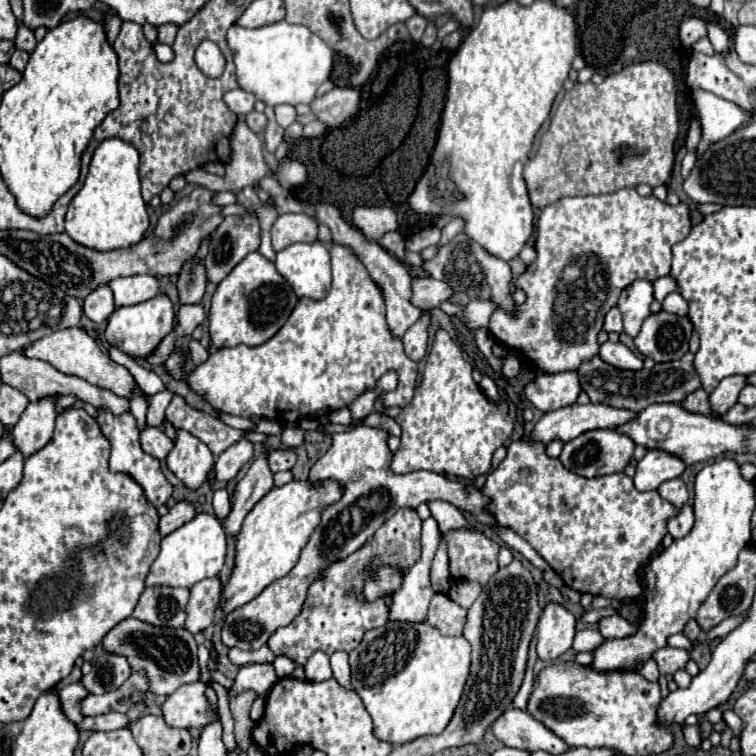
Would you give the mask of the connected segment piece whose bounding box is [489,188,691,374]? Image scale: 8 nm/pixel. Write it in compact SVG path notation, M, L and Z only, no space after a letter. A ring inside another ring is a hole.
M621 188L599 196L565 196L543 208L537 220L537 258L517 280L527 294L527 302L519 306L515 316L493 312L489 330L505 348L515 348L531 358L541 370L555 374L575 370L583 360L599 352L597 334L603 330L605 314L617 306L617 298L633 280L647 278L655 282L671 270L671 248L691 230L689 208L685 204L671 206L655 196L639 196L635 188Z

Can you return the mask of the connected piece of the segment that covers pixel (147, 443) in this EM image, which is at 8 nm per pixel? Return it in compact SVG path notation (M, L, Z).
M145 426L141 430L139 442L141 442L141 448L147 454L151 454L151 456L155 456L159 460L165 460L167 454L171 452L171 448L173 448L173 442L167 438L167 434L163 430L159 430L159 428L153 428L153 426Z

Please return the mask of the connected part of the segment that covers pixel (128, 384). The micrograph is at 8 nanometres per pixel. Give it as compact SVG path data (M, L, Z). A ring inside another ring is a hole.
M67 328L63 332L53 332L51 336L43 336L39 338L35 344L27 346L23 350L23 354L27 358L39 358L49 362L53 368L57 368L63 374L71 374L71 376L79 376L83 380L87 380L89 384L95 384L99 388L111 390L117 396L123 398L131 398L131 388L133 388L133 376L127 372L127 368L115 364L107 354L101 352L101 348L97 346L97 342L81 328Z

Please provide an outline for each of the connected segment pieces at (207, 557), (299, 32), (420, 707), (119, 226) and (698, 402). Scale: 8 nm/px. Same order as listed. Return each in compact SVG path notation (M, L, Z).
M197 514L193 520L171 532L161 540L161 552L157 560L151 564L149 576L145 580L147 586L163 584L163 586L183 586L191 588L193 584L219 576L225 562L225 530L221 522L211 514Z
M285 20L253 30L235 24L227 32L227 42L233 52L239 86L265 102L265 106L311 104L317 88L331 78L335 66L331 48L319 36L307 26L287 24Z
M387 622L367 632L357 648L349 652L351 686L373 718L373 734L381 742L407 744L419 736L437 736L445 730L459 704L471 664L471 646L465 636L447 638L423 622Z
M109 138L97 146L85 186L69 204L65 216L65 232L77 244L95 250L117 250L137 244L143 238L145 230L149 228L149 214L141 198L137 168L139 152L131 144L119 138Z
M697 390L697 392L693 392L691 396L687 396L687 400L685 400L681 406L683 406L685 410L689 410L689 412L711 416L711 408L709 408L709 400L707 400L705 390Z

